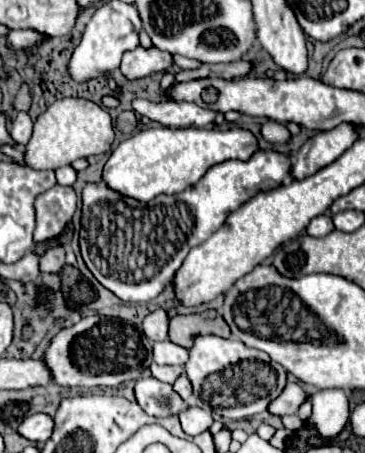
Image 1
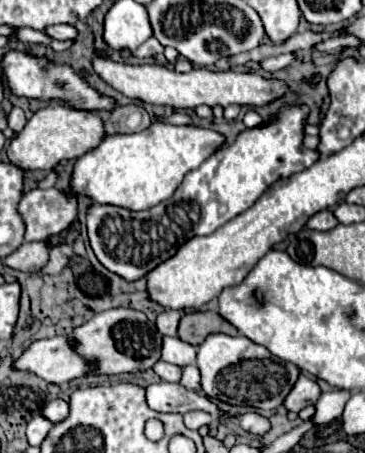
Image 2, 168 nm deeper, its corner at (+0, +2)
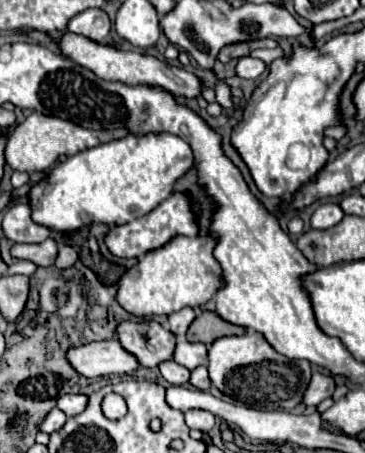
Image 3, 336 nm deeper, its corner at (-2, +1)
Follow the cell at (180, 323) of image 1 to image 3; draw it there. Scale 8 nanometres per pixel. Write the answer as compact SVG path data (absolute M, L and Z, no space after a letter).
M201 312L195 322L187 330L187 340L189 342L203 342L203 344L213 344L217 338L223 336L241 336L247 330L241 326L235 326L231 322L225 322L219 318L215 312Z

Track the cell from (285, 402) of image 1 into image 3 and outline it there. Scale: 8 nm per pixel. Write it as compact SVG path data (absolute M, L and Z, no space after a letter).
M315 372L311 378L311 384L303 396L303 404L305 406L317 406L319 402L323 402L325 398L329 398L333 394L331 388L335 392L335 378L321 374L321 372Z

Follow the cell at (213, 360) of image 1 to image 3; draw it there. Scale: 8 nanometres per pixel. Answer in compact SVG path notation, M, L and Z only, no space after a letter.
M247 332L243 336L225 336L209 348L209 378L223 394L259 408L259 410L291 410L301 404L311 380L311 364L307 360L291 360L279 354L263 334Z

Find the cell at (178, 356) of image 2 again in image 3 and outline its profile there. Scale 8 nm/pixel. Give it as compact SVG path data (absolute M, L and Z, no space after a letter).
M177 340L173 360L189 370L195 370L197 366L207 366L207 346L201 342L191 344L189 340Z

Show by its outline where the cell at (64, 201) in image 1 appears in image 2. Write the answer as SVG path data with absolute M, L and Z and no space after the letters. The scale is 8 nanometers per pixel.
M57 187L33 189L23 195L19 209L27 227L25 241L47 241L73 223L77 199L73 193Z

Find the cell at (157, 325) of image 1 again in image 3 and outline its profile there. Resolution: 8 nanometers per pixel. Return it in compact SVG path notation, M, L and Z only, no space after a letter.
M183 308L175 314L169 316L169 330L177 336L177 338L185 338L185 332L189 328L189 324L195 320L197 312L193 308Z

